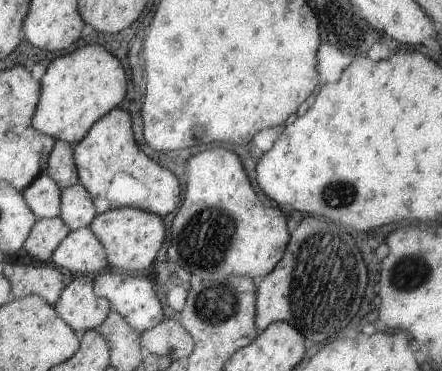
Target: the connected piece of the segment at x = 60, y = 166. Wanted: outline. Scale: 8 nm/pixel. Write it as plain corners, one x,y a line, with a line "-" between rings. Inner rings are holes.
55,140
52,150
49,152
44,172
54,179
59,189
78,183
73,146
67,142

